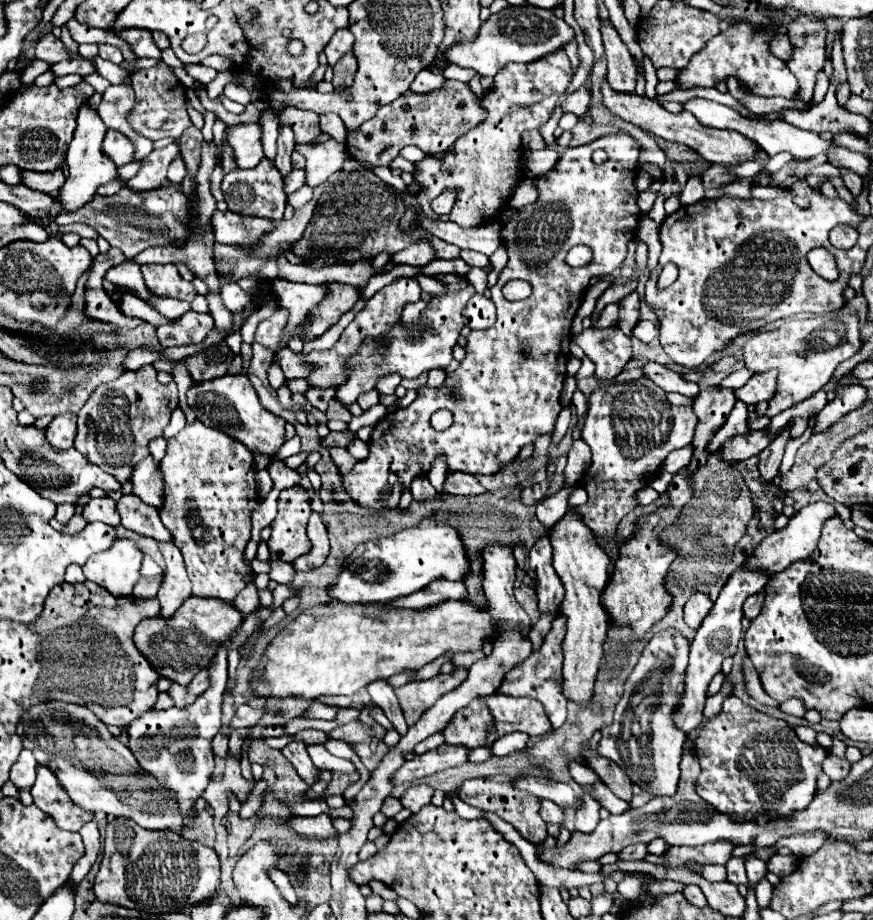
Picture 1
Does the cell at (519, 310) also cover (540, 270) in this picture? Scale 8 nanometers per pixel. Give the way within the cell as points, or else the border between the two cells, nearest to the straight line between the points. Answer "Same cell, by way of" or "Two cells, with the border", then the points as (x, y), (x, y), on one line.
Same cell, by way of (533, 300)

